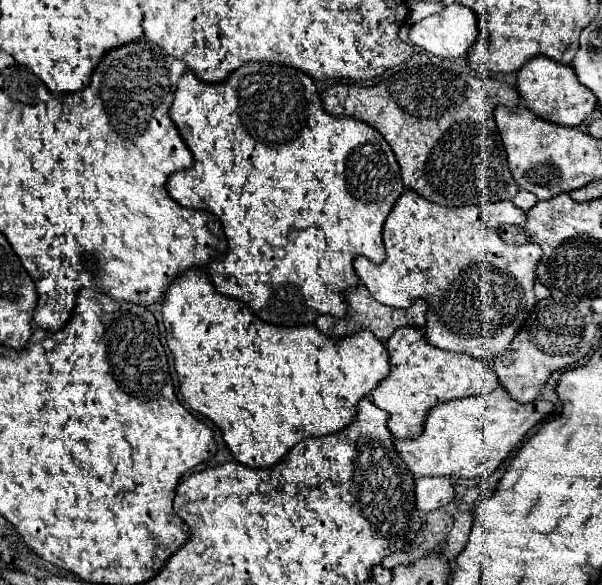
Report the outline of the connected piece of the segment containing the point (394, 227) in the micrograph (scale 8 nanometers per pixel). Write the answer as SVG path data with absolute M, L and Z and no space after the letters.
M407 189L393 205L387 221L385 221L385 229L383 229L383 235L385 235L385 249L387 249L387 259L383 263L373 263L369 261L367 257L363 255L357 255L355 261L353 261L353 267L357 271L357 277L359 281L369 289L369 293L383 305L389 305L389 307L409 307L415 303L415 299L425 299L427 301L427 325L425 325L425 335L427 335L427 341L433 345L433 347L439 347L439 349L447 349L447 351L457 351L457 353L469 353L477 359L483 359L485 363L493 363L493 357L499 355L503 349L509 347L517 327L521 327L529 315L529 311L535 307L537 299L533 295L533 285L535 285L535 269L537 269L537 261L541 257L541 247L535 245L535 243L525 243L525 245L509 245L505 243L501 237L499 237L499 225L503 223L525 223L527 221L527 215L523 213L523 209L515 207L513 201L497 201L497 203L491 203L491 205L465 205L465 207L443 207L443 205L437 205L437 203L429 203L427 199L423 199L421 195L417 195L415 191Z

